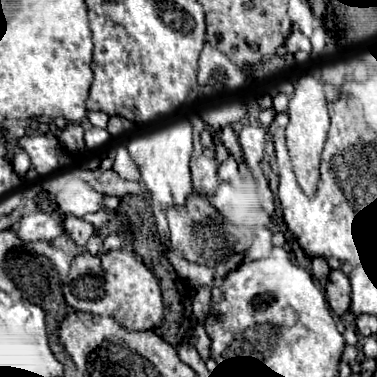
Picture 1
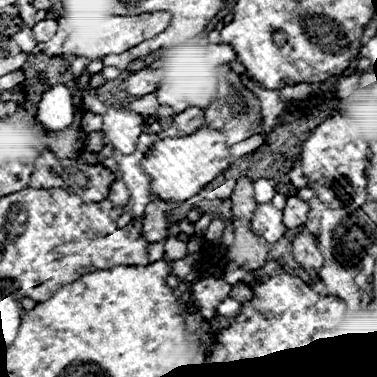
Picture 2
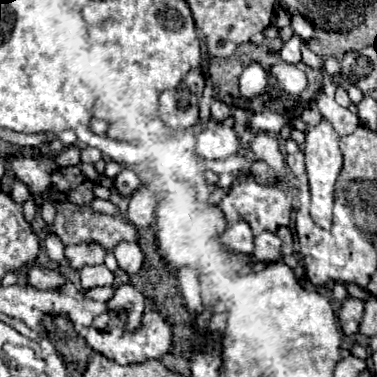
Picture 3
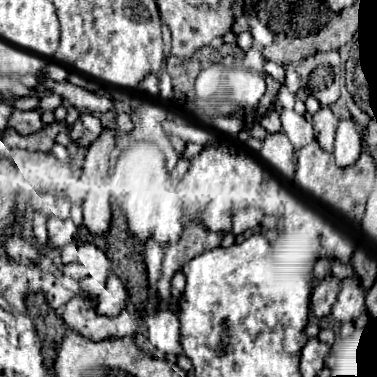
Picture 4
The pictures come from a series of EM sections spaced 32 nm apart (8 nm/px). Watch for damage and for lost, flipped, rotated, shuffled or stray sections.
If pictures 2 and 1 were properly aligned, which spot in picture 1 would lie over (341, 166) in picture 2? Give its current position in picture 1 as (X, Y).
(109, 295)

